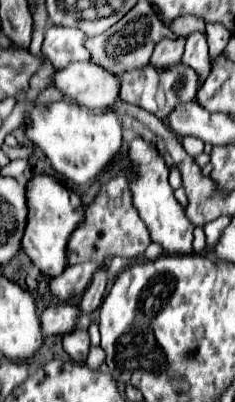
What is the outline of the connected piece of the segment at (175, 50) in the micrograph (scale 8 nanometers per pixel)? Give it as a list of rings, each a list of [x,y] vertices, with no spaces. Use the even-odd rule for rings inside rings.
[[[177,35],[175,39],[161,39],[151,55],[151,63],[155,67],[169,67],[181,61],[183,57],[183,43],[187,37]]]

